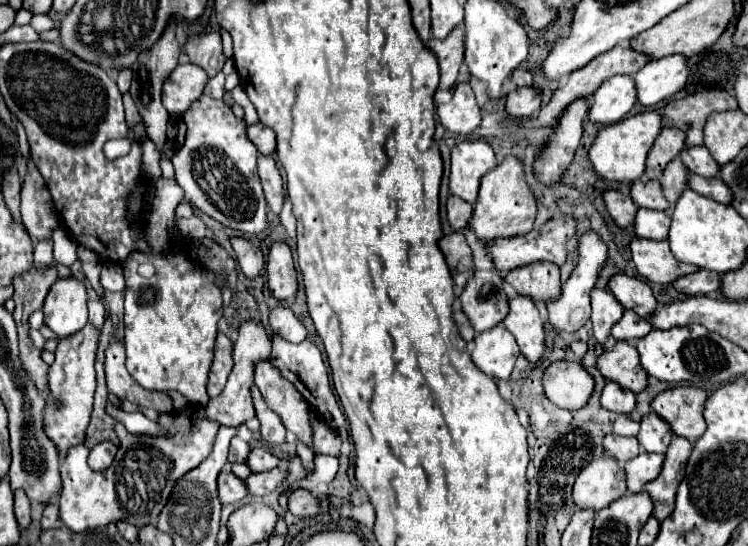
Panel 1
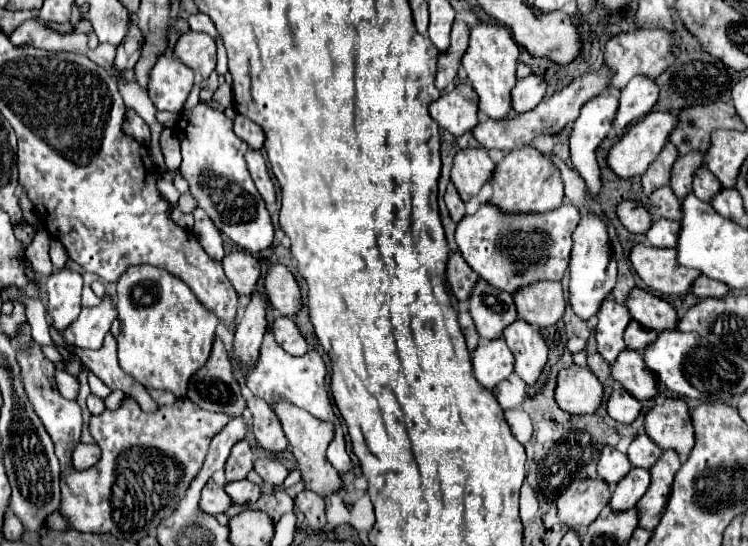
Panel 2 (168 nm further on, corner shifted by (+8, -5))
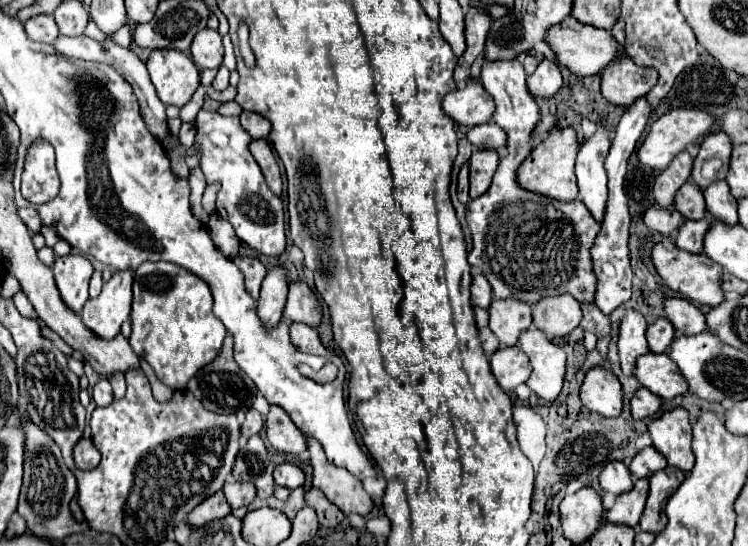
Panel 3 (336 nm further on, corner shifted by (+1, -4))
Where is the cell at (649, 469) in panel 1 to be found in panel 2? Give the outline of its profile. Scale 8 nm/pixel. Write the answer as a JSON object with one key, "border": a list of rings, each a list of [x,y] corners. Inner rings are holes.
{"border":[[[633,466],[623,480],[615,484],[613,496],[611,496],[611,510],[627,510],[633,508],[639,498],[647,492],[651,482],[651,474],[645,468]]]}

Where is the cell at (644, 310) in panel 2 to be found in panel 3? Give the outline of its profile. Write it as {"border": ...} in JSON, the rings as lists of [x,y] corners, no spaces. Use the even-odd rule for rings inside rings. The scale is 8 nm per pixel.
{"border":[[[672,297],[664,301],[664,307],[666,307],[666,317],[682,335],[698,335],[708,329],[706,315],[698,307],[694,307],[690,301]]]}

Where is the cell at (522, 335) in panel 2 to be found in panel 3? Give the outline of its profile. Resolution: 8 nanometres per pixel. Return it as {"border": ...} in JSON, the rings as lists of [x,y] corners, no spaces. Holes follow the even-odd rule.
{"border":[[[530,327],[520,335],[518,347],[528,355],[532,375],[526,385],[542,399],[554,401],[564,385],[566,375],[566,353],[556,347],[542,331]]]}

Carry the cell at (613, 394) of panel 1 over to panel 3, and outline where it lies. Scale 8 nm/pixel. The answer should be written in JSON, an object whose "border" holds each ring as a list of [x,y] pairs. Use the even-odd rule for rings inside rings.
{"border":[[[638,389],[636,395],[632,397],[632,417],[636,417],[636,419],[650,417],[662,409],[662,403],[664,403],[664,399],[654,395],[652,391]]]}

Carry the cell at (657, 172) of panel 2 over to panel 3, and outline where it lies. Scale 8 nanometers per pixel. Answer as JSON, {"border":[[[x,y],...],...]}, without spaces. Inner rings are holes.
{"border":[[[688,151],[676,155],[676,159],[656,177],[654,183],[654,197],[660,207],[670,207],[674,203],[676,191],[688,181],[692,175],[692,157]]]}

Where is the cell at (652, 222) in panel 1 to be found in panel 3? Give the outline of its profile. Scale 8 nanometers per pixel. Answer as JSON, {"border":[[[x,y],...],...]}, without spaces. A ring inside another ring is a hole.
{"border":[[[710,219],[702,221],[686,221],[684,227],[680,227],[676,237],[676,247],[688,251],[688,253],[702,253],[704,251],[704,235],[710,229]]]}

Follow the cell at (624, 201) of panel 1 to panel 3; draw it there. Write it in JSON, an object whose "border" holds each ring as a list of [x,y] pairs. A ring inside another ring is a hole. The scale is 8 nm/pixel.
{"border":[[[652,207],[644,213],[644,223],[652,229],[652,231],[658,231],[662,235],[674,235],[680,225],[684,223],[686,219],[676,211],[676,207],[670,209],[660,209],[660,207]]]}

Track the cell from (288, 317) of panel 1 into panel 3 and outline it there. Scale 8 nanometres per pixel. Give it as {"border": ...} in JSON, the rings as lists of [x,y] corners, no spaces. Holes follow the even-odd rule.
{"border":[[[292,323],[290,325],[290,339],[292,343],[304,351],[304,353],[312,353],[312,355],[326,355],[326,349],[318,337],[318,331],[310,325],[304,323]]]}

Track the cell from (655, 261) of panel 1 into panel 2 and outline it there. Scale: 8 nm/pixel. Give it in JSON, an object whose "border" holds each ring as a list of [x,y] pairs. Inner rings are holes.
{"border":[[[635,244],[629,260],[639,278],[655,292],[685,294],[701,272],[681,268],[673,256],[673,248],[655,248]]]}

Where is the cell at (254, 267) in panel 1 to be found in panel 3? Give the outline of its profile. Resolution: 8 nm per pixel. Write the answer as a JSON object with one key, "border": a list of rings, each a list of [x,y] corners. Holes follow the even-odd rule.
{"border":[[[234,257],[232,259],[236,263],[236,267],[242,271],[244,279],[246,279],[246,291],[258,299],[258,293],[260,293],[260,285],[262,285],[262,279],[266,277],[266,267],[256,259],[256,257]]]}

